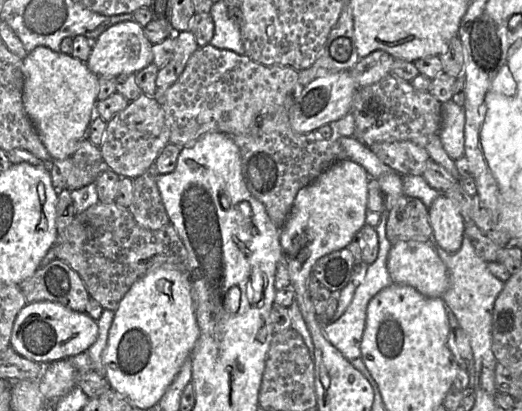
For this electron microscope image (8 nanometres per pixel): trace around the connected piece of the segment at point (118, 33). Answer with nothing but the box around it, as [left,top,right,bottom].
[87,20,153,76]

